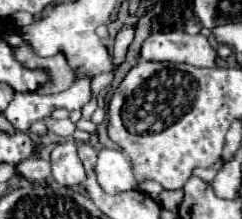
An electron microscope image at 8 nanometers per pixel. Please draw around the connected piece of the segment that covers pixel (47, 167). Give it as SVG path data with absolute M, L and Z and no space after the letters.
M31 156L31 158L17 164L17 172L27 180L37 182L37 180L45 180L51 174L51 164L47 160L43 160L43 158Z

